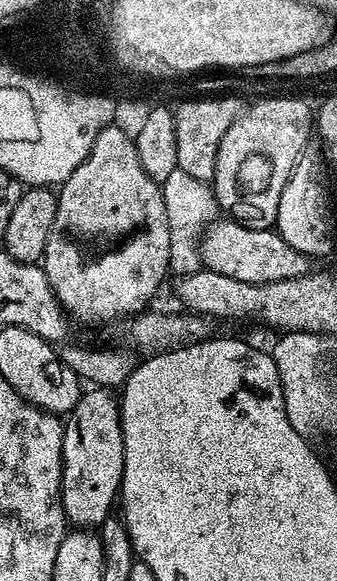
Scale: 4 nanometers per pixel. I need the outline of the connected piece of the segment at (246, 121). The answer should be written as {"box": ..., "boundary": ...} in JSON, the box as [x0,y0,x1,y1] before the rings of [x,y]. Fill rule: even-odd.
{"box":[211,97,315,229],"boundary":[[[271,97],[263,99],[241,113],[220,140],[216,153],[216,165],[211,188],[220,210],[229,211],[228,216],[252,229],[272,228],[276,224],[279,198],[293,173],[294,165],[310,142],[315,125],[313,109],[299,99]]]}

